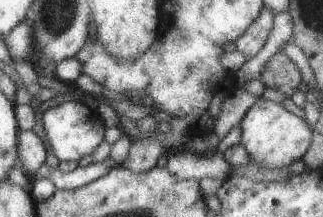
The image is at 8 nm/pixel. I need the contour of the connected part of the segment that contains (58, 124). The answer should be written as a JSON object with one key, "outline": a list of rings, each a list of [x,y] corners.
{"outline":[[[81,100],[63,102],[55,108],[49,108],[41,114],[41,126],[47,133],[47,142],[51,152],[59,161],[80,161],[91,155],[104,140],[105,126],[101,123],[97,112],[88,108]]]}

